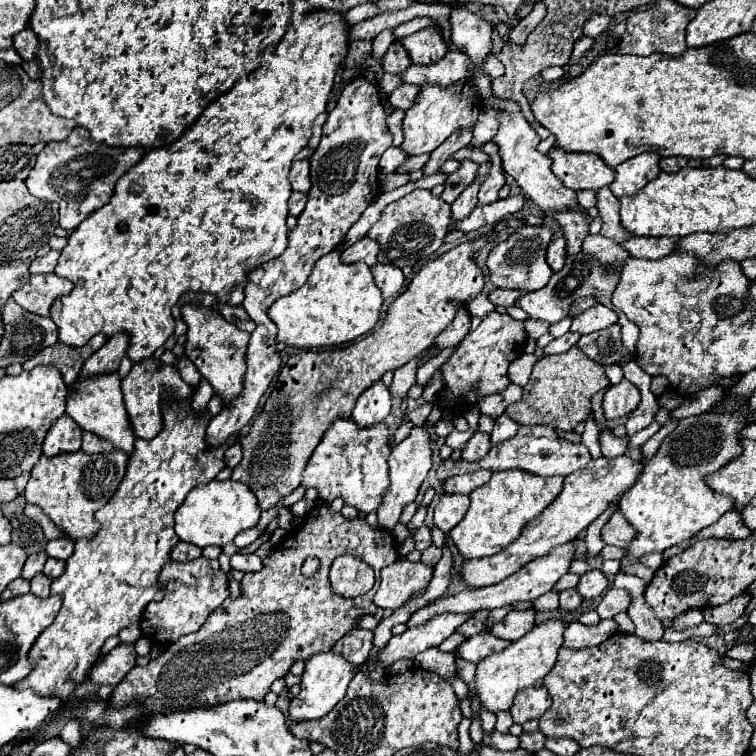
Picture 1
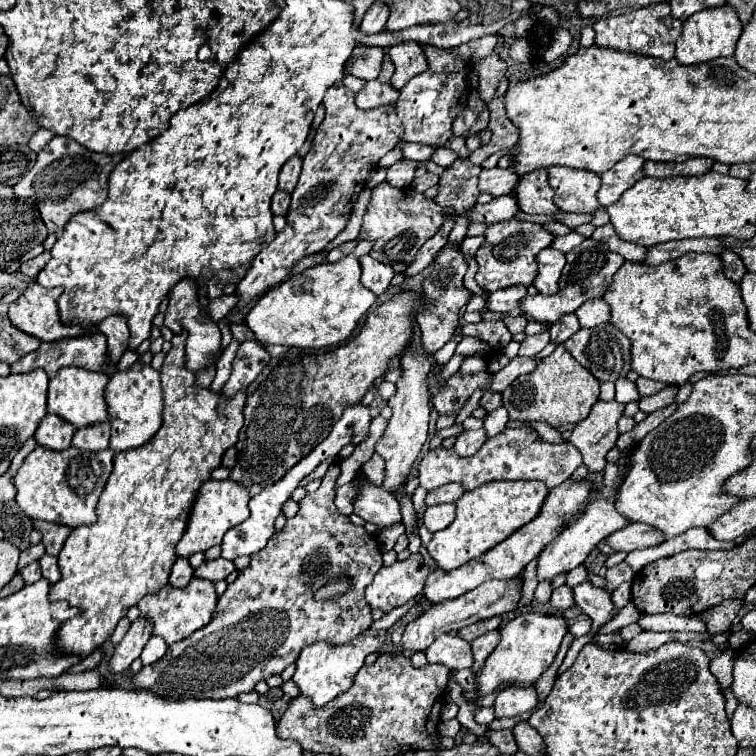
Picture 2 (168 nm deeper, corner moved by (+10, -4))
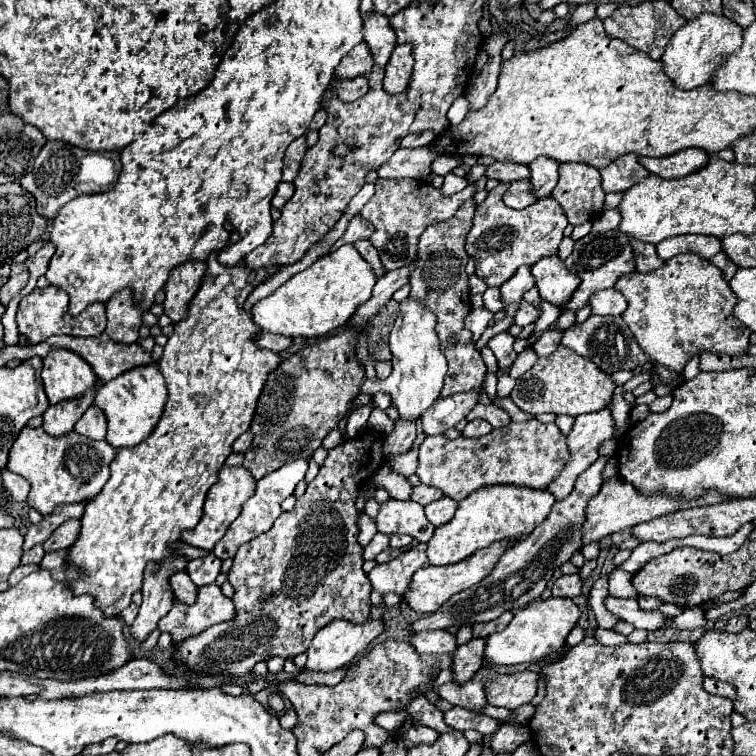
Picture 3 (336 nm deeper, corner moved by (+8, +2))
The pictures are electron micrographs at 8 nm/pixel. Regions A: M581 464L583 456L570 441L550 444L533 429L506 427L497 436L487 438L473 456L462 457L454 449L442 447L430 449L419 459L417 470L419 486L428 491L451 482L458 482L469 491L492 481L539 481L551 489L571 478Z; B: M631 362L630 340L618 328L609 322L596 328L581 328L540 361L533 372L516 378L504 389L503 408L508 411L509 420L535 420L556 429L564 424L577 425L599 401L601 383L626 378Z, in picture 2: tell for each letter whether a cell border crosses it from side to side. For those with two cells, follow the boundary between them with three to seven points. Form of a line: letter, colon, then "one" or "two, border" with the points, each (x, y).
A: one
B: two, border (563, 344), (567, 351), (600, 383)

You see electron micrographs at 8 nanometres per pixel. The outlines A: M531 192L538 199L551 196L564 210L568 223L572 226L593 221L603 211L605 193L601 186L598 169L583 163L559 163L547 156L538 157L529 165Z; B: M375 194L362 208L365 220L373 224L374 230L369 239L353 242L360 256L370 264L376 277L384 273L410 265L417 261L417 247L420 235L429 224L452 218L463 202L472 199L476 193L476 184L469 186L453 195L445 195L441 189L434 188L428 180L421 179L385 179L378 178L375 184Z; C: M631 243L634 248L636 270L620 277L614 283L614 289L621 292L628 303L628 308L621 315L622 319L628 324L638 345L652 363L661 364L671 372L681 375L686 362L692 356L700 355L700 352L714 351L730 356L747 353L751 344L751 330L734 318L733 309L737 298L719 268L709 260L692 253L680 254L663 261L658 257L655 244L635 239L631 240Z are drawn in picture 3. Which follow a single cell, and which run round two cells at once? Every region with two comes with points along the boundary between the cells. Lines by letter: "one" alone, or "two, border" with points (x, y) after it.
A: two, border (561, 163), (558, 167), (558, 179), (550, 193), (551, 195)
B: two, border (370, 239), (378, 256), (385, 272)
C: two, border (664, 261), (652, 271), (646, 273), (635, 271)

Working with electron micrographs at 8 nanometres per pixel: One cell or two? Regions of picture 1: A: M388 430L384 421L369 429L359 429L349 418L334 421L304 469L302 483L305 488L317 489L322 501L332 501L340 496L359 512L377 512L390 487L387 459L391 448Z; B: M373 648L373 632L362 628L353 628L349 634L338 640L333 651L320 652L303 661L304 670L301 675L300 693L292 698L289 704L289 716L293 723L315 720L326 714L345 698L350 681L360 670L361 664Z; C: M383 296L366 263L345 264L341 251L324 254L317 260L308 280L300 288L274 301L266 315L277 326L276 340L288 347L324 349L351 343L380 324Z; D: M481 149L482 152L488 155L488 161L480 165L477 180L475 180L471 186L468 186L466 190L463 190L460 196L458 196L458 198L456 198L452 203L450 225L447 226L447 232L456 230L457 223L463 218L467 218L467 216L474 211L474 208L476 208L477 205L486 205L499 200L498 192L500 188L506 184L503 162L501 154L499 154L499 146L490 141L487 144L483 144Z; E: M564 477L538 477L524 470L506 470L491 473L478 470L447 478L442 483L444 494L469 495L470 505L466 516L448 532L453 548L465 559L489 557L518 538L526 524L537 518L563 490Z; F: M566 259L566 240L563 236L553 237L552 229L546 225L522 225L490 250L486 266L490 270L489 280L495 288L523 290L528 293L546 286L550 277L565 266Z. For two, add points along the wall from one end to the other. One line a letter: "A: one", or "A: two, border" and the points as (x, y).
A: one
B: two, border (332, 652), (342, 655), (359, 666)
C: one
D: two, border (488, 161), (487, 173), (481, 181), (476, 195), (478, 204)
E: two, border (492, 473), (485, 483), (468, 494)
F: two, border (552, 236), (546, 246), (545, 261), (555, 272)

